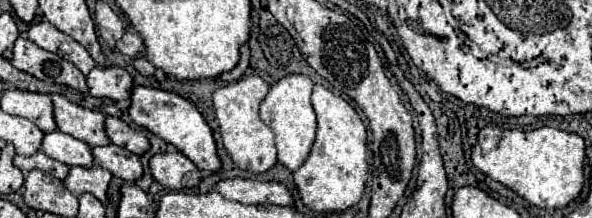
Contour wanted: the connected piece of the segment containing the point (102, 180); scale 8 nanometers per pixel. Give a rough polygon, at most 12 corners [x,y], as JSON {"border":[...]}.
{"border":[[71,166],[63,184],[81,196],[107,202],[111,172]]}

